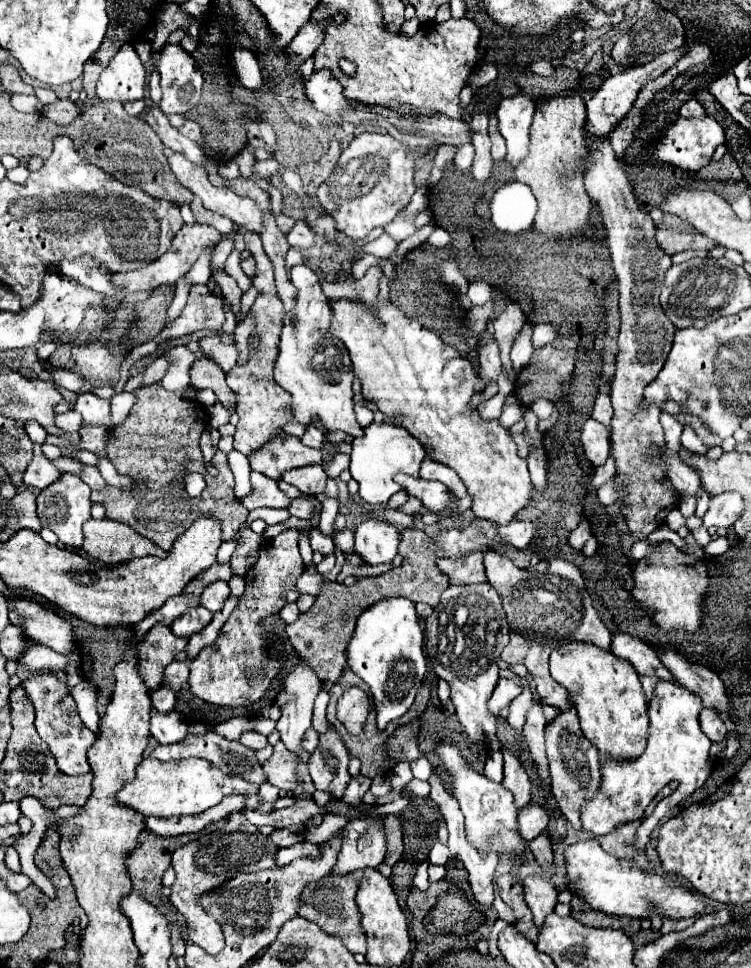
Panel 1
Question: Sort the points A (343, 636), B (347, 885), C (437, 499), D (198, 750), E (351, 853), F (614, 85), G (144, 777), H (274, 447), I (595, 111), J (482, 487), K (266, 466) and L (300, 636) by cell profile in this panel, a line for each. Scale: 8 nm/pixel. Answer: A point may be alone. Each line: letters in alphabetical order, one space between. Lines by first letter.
A L
B
C
D
E
F I
G
H K
J

